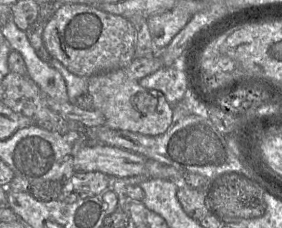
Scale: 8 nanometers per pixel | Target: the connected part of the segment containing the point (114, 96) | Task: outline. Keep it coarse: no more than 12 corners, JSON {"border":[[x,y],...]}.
{"border":[[124,69],[88,77],[108,128],[157,136],[173,124],[163,93]]}

